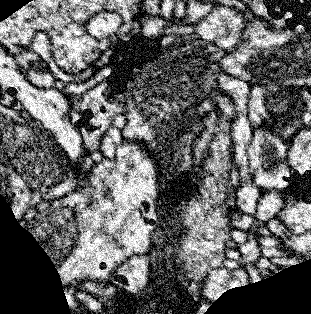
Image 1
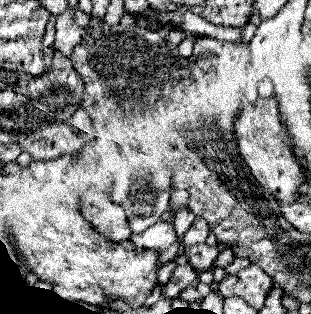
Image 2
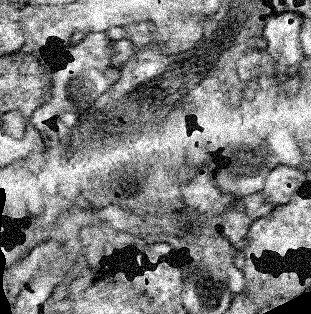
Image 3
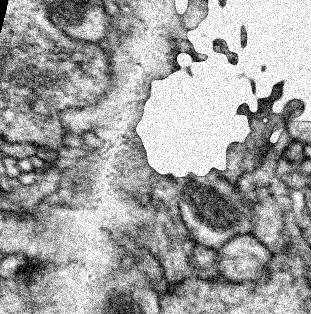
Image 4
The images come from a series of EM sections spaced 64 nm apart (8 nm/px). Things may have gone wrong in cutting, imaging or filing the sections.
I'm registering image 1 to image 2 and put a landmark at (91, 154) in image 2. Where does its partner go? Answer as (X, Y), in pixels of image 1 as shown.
(272, 90)

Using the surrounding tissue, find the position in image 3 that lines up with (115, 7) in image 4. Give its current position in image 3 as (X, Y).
(17, 12)

